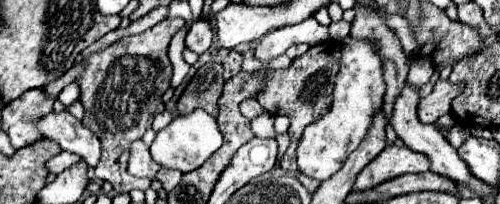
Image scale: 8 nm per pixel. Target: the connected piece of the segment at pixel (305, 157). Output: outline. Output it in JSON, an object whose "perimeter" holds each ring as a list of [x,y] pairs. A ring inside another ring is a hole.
{"perimeter":[[[346,37],[346,41],[342,43],[344,57],[340,73],[336,77],[334,103],[322,119],[306,127],[298,145],[298,171],[318,181],[326,181],[328,177],[332,177],[342,167],[346,157],[360,145],[370,127],[372,115],[378,111],[378,105],[382,105],[382,97],[386,91],[386,85],[382,81],[382,63],[376,47],[368,41],[358,41],[352,37]]]}

